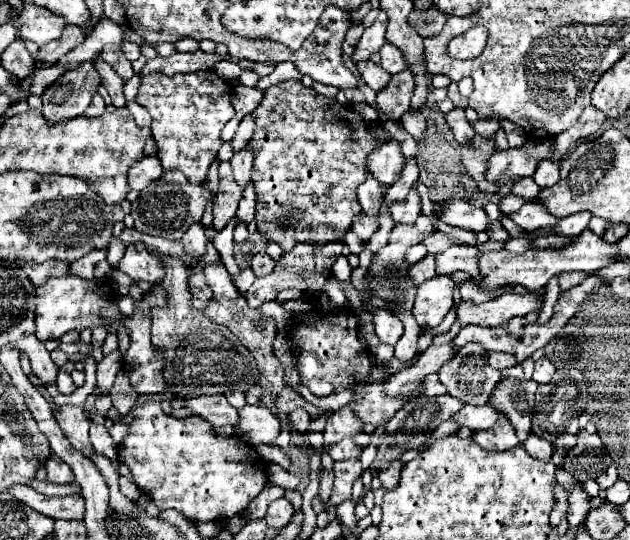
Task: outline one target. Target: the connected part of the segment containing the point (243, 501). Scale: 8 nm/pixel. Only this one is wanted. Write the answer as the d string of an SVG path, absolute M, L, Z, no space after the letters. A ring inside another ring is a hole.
M145 401L141 407L133 409L133 423L129 429L129 437L119 445L117 457L129 465L133 481L137 487L155 501L155 505L165 509L175 509L183 513L187 519L195 523L229 519L233 515L243 515L249 503L261 493L267 485L267 465L257 455L257 451L237 435L219 435L215 429L201 417L185 417L177 419L165 415L157 401Z

